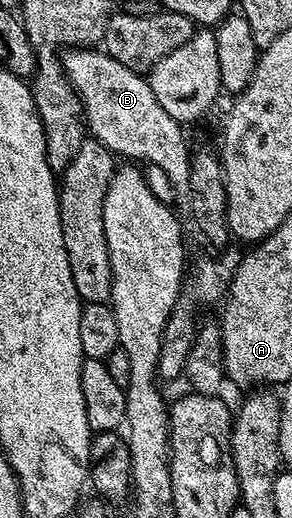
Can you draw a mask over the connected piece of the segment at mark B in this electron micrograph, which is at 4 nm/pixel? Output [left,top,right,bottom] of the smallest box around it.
[60,48,198,249]

